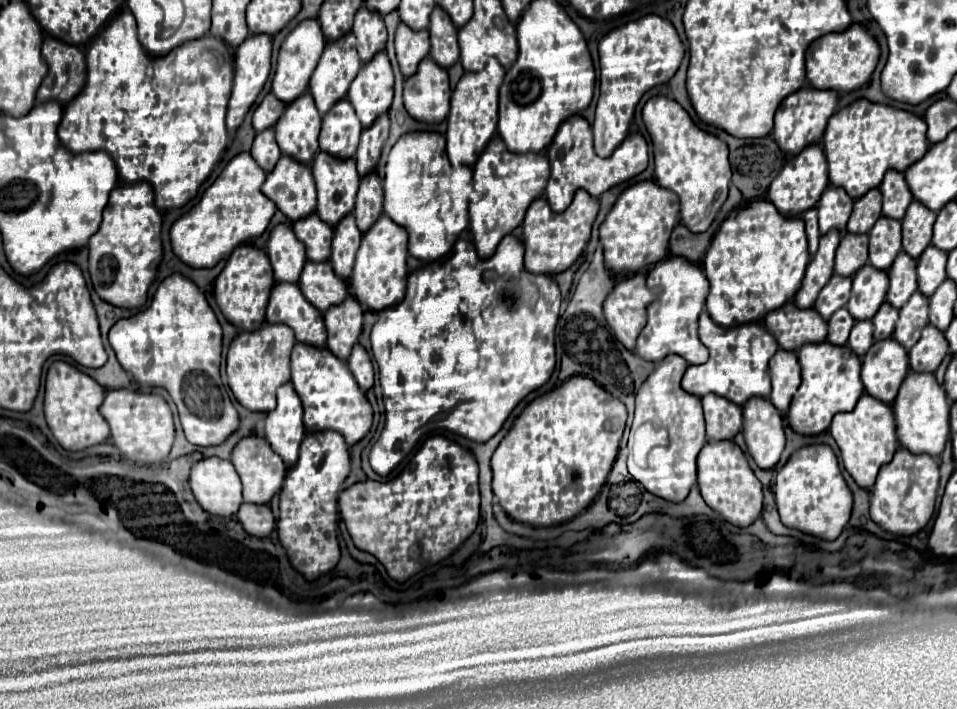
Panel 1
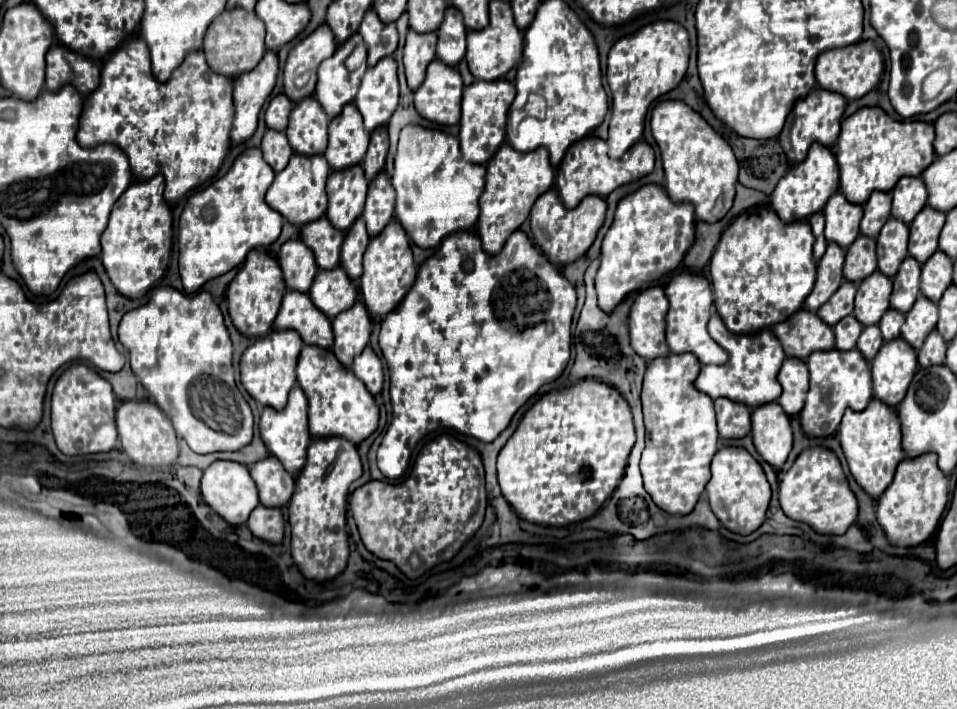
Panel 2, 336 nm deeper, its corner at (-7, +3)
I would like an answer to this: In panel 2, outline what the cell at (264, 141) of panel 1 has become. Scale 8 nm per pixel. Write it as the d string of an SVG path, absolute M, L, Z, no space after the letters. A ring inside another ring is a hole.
M269 129L265 133L263 143L261 143L261 151L263 151L265 161L273 167L275 173L283 171L285 165L289 163L289 157L293 155L293 149L287 141L287 135L283 131L275 131L275 129Z

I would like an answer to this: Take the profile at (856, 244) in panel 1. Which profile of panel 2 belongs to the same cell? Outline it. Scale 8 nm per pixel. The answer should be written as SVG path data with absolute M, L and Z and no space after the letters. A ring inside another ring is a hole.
M859 235L847 249L843 275L845 279L859 283L861 279L869 277L877 269L877 257L875 257L875 239L867 235Z

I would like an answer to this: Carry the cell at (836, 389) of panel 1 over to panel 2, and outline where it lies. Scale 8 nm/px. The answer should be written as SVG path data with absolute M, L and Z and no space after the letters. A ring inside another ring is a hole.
M815 351L807 359L807 367L811 373L809 393L805 399L805 407L799 413L801 427L809 437L829 437L835 435L845 409L863 411L867 403L873 399L873 385L871 385L871 369L865 357L857 351Z

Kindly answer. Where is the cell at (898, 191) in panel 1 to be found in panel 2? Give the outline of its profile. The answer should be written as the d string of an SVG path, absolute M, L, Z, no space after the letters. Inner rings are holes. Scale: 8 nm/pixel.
M901 177L891 191L893 209L891 215L895 219L905 221L907 225L927 203L927 189L921 177Z

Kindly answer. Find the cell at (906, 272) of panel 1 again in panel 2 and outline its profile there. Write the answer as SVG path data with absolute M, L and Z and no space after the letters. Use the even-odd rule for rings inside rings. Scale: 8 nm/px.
M907 257L897 275L893 277L893 293L891 293L891 307L901 311L901 313L907 313L915 299L919 297L919 275L921 275L921 265L913 259L913 257Z

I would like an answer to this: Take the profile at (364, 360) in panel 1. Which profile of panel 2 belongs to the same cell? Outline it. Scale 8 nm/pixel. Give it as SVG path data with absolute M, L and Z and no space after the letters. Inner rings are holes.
M365 347L363 353L355 357L351 369L365 383L369 393L377 395L381 391L381 387L383 387L383 365L371 347Z

